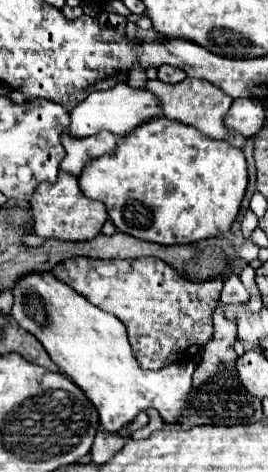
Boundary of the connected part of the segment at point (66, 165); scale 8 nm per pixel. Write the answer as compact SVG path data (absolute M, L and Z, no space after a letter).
M103 132L91 138L67 138L67 134L61 134L61 142L67 152L67 156L61 162L61 170L79 176L85 162L95 160L103 154L111 154L115 150L117 140L119 136L113 136L111 132Z

